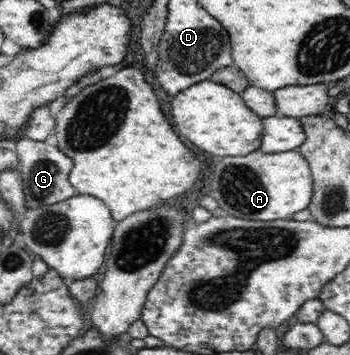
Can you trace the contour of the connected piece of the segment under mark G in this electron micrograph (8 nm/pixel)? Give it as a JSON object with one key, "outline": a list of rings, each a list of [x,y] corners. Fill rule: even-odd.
{"outline":[[[21,139],[16,144],[16,151],[23,179],[23,195],[25,195],[23,209],[57,204],[75,194],[75,189],[68,179],[68,174],[73,169],[73,162],[59,150],[57,145],[51,146],[45,141]]]}

